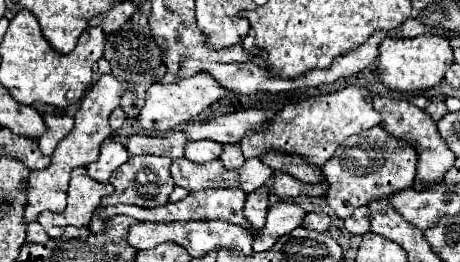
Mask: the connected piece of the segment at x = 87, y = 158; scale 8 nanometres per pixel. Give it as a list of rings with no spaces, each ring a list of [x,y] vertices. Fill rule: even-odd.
[[[112,73],[102,75],[90,87],[90,91],[82,99],[82,105],[80,105],[80,109],[78,109],[78,113],[74,117],[76,119],[74,129],[70,131],[68,137],[64,137],[58,143],[58,147],[52,153],[50,165],[46,169],[42,169],[42,171],[32,171],[28,181],[26,181],[26,199],[28,199],[26,209],[24,209],[26,225],[36,221],[42,211],[52,211],[52,213],[62,213],[64,211],[64,207],[66,207],[66,191],[68,191],[68,181],[70,181],[72,169],[80,167],[80,165],[90,165],[90,163],[94,163],[98,159],[102,141],[112,135],[108,117],[120,105],[120,97],[128,87],[130,87],[130,81],[118,79]]]

